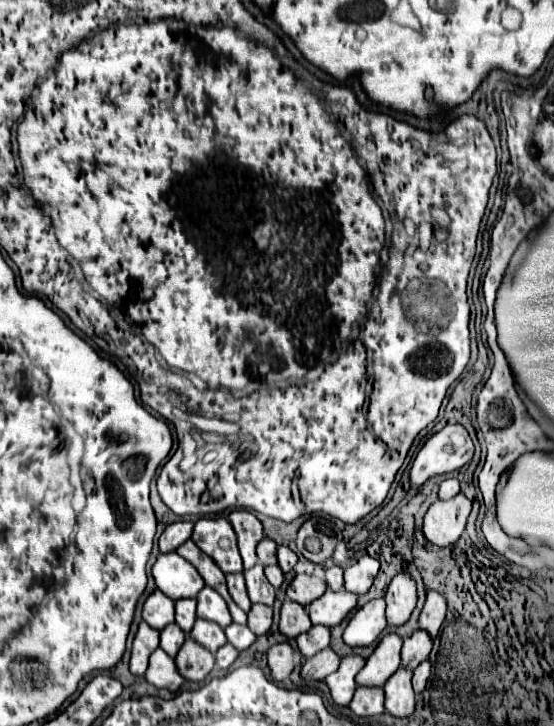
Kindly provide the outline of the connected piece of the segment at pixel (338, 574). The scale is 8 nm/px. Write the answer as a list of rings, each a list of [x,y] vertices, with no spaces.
[[[333,565],[325,571],[325,583],[327,583],[327,589],[331,591],[341,591],[343,589],[343,569]]]

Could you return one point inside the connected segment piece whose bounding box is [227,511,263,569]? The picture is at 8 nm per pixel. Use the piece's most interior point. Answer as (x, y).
(247, 527)

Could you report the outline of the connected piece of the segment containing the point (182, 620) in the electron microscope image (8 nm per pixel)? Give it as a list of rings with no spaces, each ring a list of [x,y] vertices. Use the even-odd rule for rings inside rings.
[[[179,599],[175,601],[175,623],[189,633],[193,623],[195,623],[197,615],[195,615],[195,599]]]

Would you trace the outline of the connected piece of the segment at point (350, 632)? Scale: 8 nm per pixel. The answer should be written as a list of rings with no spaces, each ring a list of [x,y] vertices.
[[[371,599],[361,609],[357,609],[355,615],[349,619],[343,631],[343,641],[349,647],[367,647],[379,637],[379,633],[385,627],[385,601]]]

